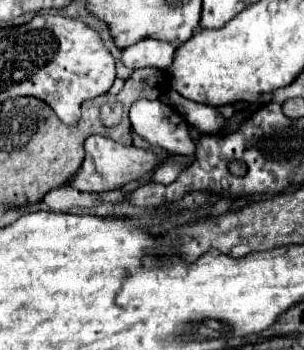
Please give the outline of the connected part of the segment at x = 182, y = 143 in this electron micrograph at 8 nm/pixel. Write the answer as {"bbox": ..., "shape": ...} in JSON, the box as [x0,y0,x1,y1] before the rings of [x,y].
{"bbox":[129,98,193,156],"shape":[[[141,98],[131,106],[129,120],[133,130],[151,146],[159,146],[169,154],[193,156],[191,126],[173,106],[161,104],[161,100]]]}

